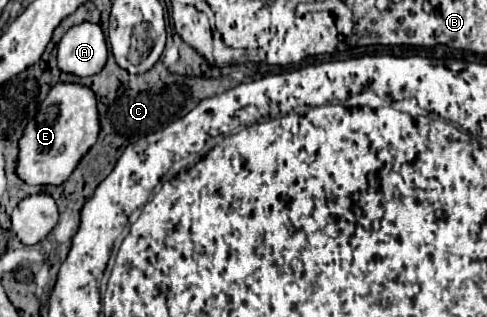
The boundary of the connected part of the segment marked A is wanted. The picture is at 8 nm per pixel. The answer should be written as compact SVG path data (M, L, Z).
M83 21L69 27L57 45L59 69L79 77L95 75L107 61L105 35L99 25Z

